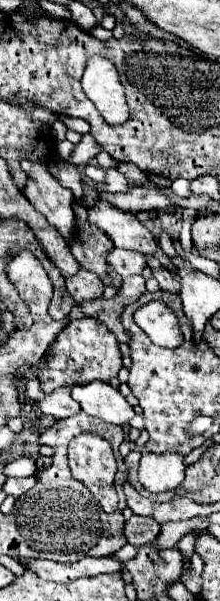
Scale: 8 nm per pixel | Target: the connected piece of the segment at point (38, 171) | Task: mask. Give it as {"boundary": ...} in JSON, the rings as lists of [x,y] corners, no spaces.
{"boundary":[[[24,158],[20,164],[22,164],[22,170],[28,174],[24,196],[68,240],[74,232],[74,212],[72,212],[74,196],[72,196],[72,192],[68,188],[60,186],[60,182],[48,172],[48,168],[42,162],[32,162],[32,160]]]}

